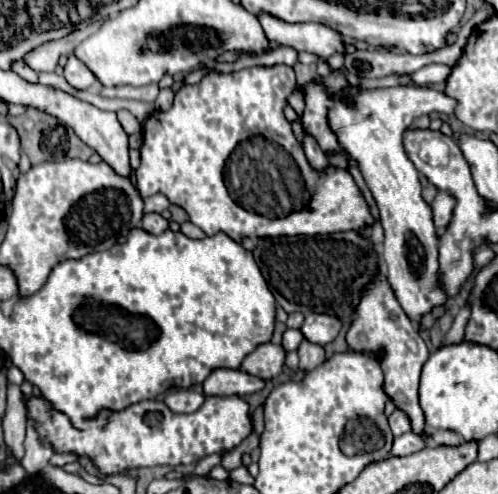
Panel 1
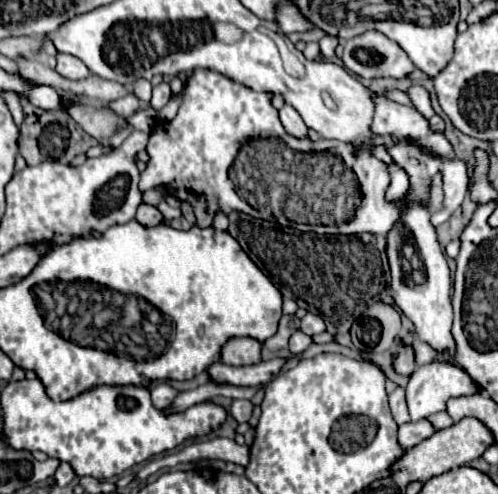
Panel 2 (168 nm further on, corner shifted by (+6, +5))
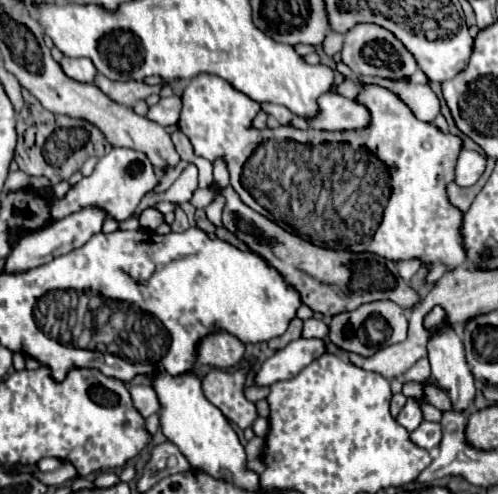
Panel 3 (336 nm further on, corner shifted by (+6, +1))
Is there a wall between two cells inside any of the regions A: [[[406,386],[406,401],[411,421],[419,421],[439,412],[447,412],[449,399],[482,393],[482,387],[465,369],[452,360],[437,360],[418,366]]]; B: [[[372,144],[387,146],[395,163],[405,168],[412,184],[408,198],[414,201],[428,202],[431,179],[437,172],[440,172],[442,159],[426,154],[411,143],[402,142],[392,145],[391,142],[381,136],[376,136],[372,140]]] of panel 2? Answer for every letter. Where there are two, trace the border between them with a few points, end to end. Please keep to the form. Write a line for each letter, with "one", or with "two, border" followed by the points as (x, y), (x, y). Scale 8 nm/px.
A: one
B: one

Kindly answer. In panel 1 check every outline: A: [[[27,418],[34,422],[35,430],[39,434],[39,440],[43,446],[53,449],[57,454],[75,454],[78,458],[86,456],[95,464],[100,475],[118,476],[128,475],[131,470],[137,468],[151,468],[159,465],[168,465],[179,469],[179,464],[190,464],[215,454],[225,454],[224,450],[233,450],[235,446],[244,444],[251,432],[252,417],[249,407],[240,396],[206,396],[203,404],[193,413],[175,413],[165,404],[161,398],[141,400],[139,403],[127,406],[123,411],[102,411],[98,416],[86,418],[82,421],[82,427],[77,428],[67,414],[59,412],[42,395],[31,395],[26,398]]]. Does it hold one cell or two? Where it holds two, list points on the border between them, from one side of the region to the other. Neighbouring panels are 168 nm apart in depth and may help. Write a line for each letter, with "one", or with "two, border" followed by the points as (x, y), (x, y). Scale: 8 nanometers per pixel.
A: one

